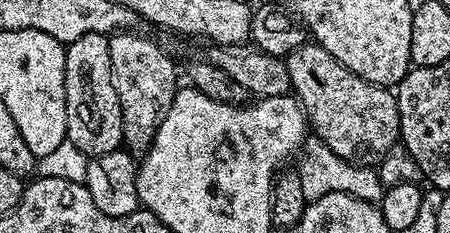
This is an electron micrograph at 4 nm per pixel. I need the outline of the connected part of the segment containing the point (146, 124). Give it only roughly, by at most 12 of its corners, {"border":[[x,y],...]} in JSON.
{"border":[[137,30],[110,35],[124,147],[152,148],[179,81]]}

